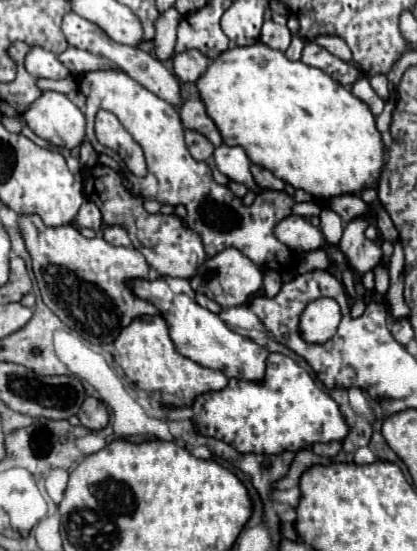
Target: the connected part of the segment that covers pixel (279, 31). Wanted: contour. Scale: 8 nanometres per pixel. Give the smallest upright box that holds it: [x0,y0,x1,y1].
[261,19,291,51]

